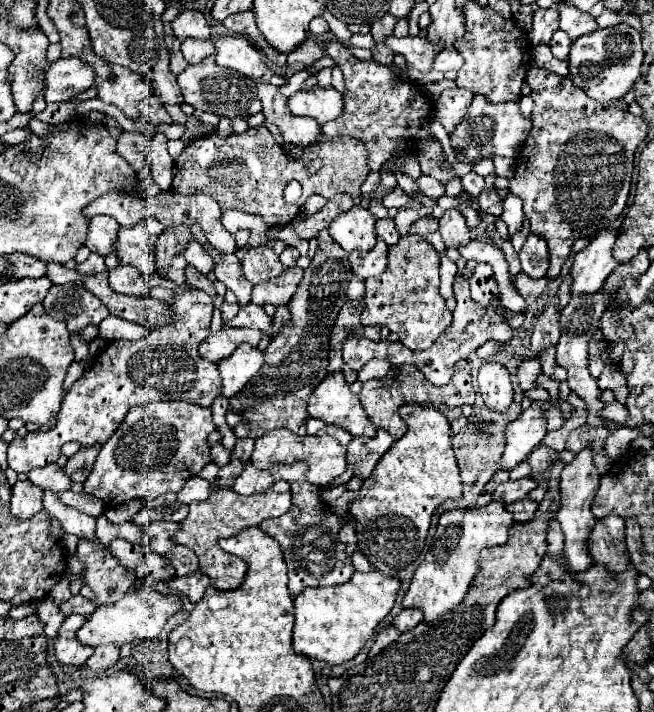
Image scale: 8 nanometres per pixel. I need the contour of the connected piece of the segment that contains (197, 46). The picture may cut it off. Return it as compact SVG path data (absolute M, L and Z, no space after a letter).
M183 40L181 42L181 52L189 64L197 64L203 58L215 54L215 46L209 40Z

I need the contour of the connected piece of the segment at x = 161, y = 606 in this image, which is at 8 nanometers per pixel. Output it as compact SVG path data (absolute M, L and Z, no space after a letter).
M153 586L131 588L115 604L99 604L97 610L93 614L89 614L87 622L79 628L77 640L83 644L89 644L89 646L101 646L101 644L123 646L127 642L153 640L163 630L167 618L171 614L175 614L177 610L181 610L181 598L175 594L157 592Z

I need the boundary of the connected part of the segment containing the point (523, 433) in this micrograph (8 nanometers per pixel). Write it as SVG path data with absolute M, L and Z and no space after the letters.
M527 408L517 420L505 426L505 452L499 460L499 470L513 470L529 452L545 438L545 414L541 408Z

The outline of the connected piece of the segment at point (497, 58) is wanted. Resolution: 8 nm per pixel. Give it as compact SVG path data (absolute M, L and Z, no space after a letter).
M475 2L465 4L465 36L455 42L465 64L457 74L457 86L487 96L489 102L517 102L525 82L525 70L531 64L531 46L527 34L513 20L501 18L495 10L481 8Z

